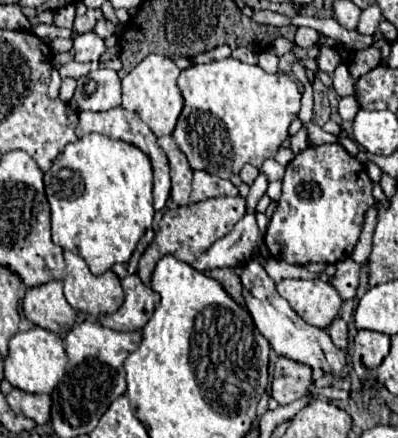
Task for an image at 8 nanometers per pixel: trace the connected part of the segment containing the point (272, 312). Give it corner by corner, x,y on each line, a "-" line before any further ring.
251,260
243,268
241,282
243,282
245,306
247,306
249,314
253,316
257,330
269,340
271,348
279,356
287,356
287,358
301,362
301,364
307,364
311,368
321,368
323,372
329,372
335,378
347,376
347,372
349,372
347,360
345,360
347,352
337,348
323,328
315,328
297,316
297,312
289,306
289,302
283,296
279,296
279,292
275,290
275,282
267,276
267,272
259,260

